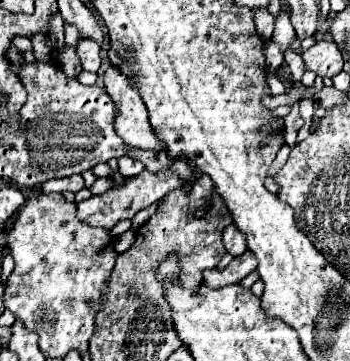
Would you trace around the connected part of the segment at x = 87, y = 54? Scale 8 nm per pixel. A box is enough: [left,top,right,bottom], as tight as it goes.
[76,40,100,72]

